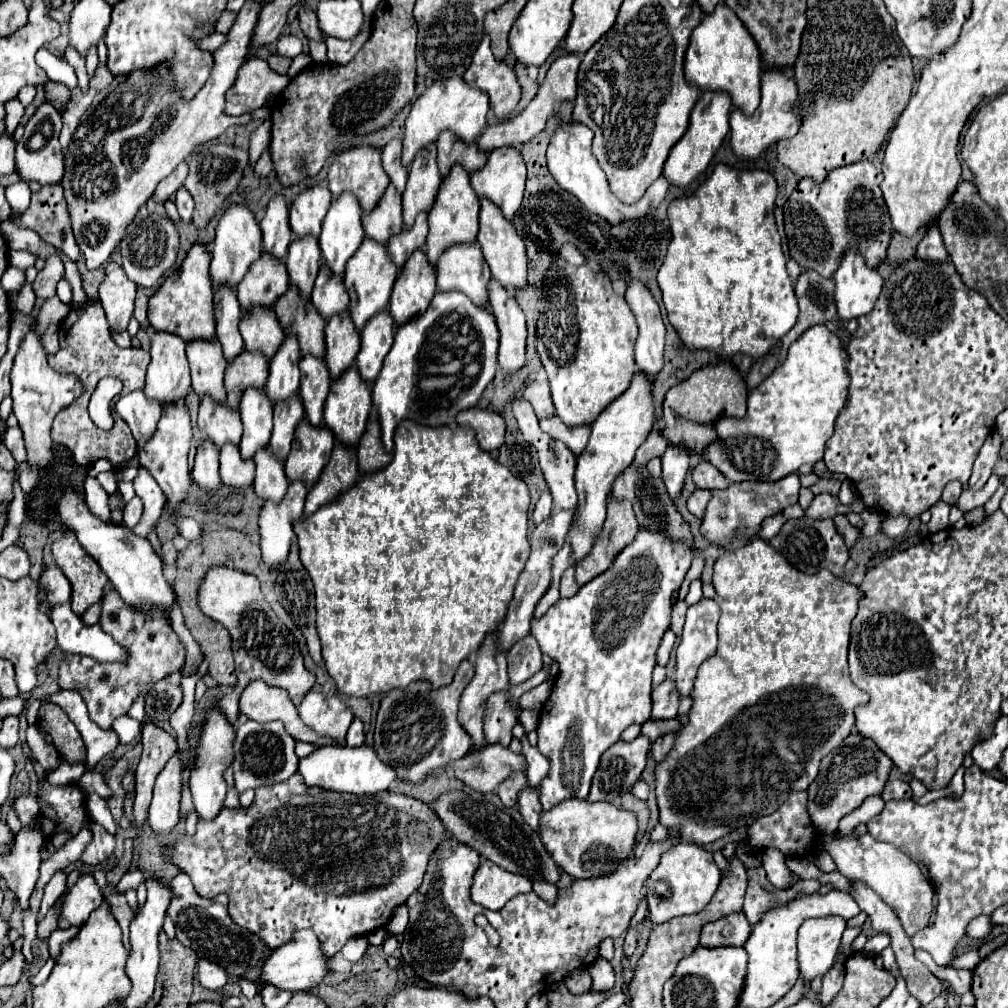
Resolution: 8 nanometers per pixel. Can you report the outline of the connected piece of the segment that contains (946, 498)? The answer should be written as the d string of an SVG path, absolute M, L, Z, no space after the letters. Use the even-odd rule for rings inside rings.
M949 482L949 484L945 486L945 490L943 490L943 496L941 496L941 500L953 506L953 504L959 500L961 492L963 492L963 488L961 488L961 482Z

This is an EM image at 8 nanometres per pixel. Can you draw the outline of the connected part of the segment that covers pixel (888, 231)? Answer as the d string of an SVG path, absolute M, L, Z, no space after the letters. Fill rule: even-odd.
M869 160L829 172L819 186L803 178L785 206L785 234L791 258L803 270L815 270L821 276L831 278L845 252L855 248L869 268L879 268L887 258L887 246L893 236L889 212L879 188L881 180L881 170Z

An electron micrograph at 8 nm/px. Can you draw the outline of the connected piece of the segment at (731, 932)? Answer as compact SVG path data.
M743 912L723 916L721 920L709 922L701 928L699 944L707 948L719 946L743 946L751 934L751 924Z

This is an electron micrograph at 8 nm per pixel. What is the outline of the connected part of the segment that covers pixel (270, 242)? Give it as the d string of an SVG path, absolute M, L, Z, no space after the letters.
M281 196L269 202L267 212L261 220L261 234L263 250L277 260L285 260L291 242L291 228L289 228L289 208Z

